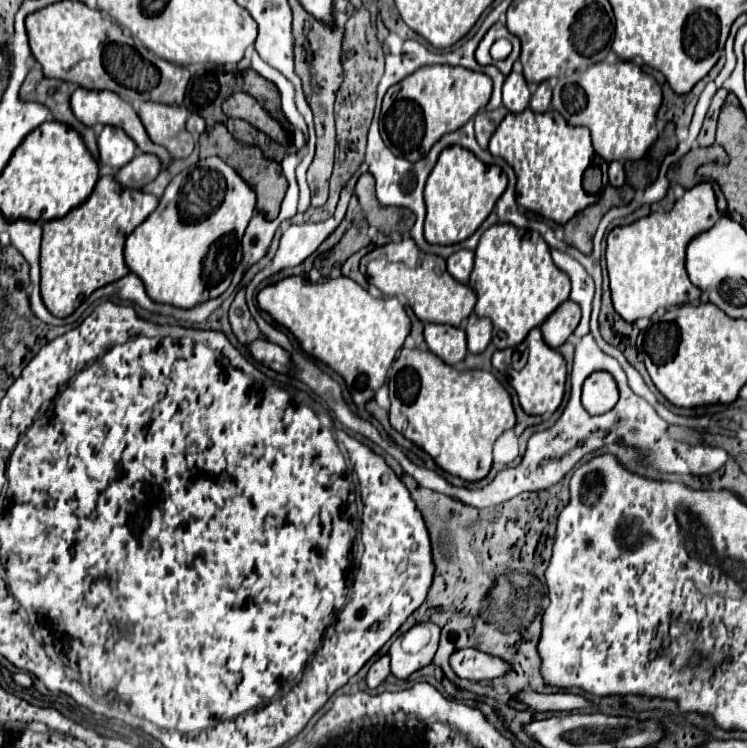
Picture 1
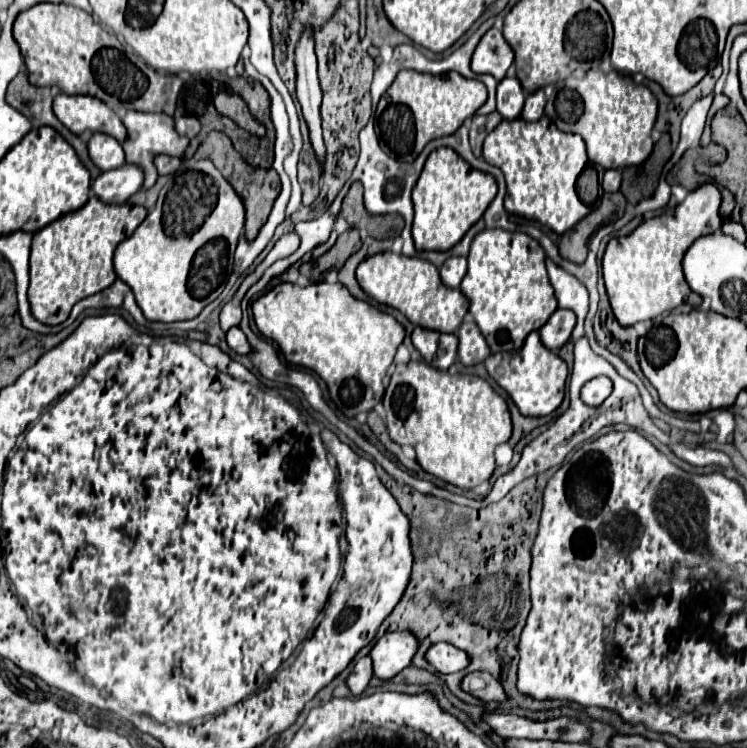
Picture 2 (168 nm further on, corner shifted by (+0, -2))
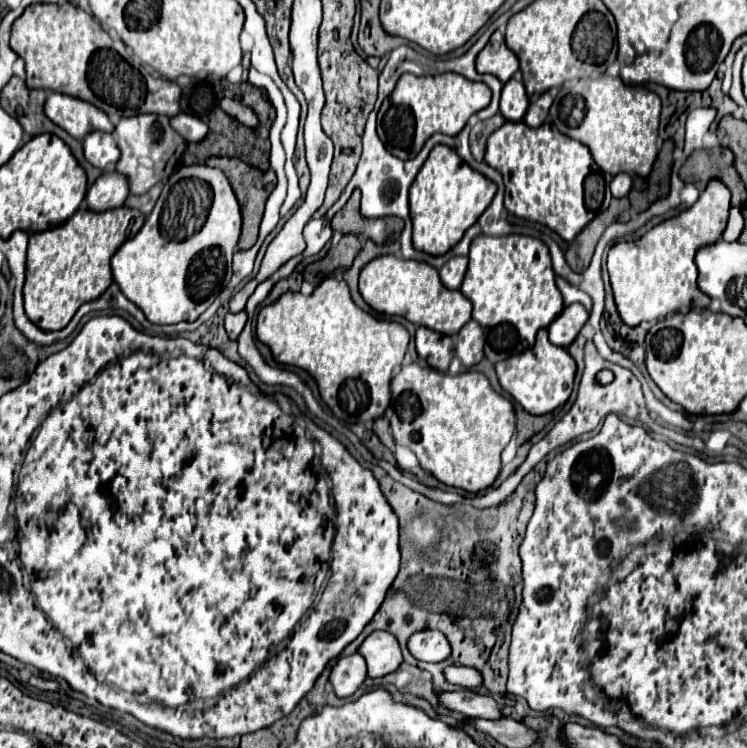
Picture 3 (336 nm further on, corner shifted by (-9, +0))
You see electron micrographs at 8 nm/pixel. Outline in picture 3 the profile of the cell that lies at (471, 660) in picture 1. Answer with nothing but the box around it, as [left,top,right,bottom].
[409,630,451,662]

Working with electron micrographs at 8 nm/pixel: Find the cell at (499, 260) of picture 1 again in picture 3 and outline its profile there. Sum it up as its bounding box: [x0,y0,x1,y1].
[461,234,563,364]

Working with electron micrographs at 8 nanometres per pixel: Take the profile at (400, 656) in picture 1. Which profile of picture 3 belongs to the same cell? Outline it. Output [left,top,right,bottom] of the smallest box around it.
[359,630,403,678]

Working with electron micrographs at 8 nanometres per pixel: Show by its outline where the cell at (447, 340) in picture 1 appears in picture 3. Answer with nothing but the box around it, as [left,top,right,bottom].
[415,328,455,372]

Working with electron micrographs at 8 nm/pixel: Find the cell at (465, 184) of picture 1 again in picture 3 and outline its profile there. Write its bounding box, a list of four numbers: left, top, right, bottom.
[409,146,497,256]

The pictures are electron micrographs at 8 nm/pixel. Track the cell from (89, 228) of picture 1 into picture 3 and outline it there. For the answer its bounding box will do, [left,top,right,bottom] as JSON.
[23,204,145,330]

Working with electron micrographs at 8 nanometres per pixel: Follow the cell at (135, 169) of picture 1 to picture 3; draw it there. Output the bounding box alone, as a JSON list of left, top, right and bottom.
[87,170,129,210]

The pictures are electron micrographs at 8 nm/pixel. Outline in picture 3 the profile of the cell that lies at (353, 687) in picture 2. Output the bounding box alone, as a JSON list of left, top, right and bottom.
[331,654,367,698]

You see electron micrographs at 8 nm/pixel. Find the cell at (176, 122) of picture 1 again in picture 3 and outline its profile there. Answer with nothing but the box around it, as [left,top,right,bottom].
[113,114,187,194]

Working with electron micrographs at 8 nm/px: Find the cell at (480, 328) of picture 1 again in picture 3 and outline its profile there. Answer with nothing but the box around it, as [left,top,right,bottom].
[455,320,485,368]

